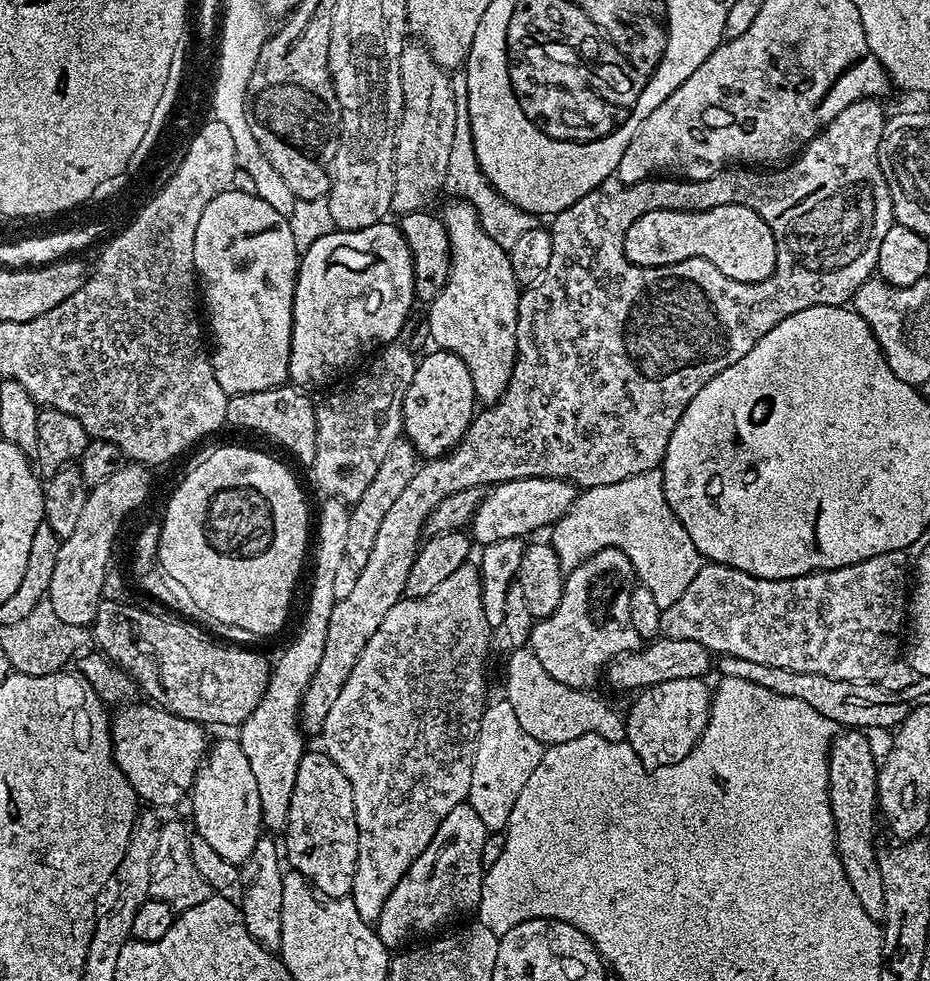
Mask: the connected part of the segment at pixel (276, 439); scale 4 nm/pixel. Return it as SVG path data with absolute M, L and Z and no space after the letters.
M281 386L257 392L240 392L229 396L226 421L236 428L257 432L276 444L281 444L298 463L311 466L316 449L316 404L308 401L303 391L295 386Z

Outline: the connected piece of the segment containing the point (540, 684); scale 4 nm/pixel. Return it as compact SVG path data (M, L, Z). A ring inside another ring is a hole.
M516 646L511 649L512 657L504 664L504 696L508 699L507 707L518 718L518 726L530 734L540 744L561 744L570 742L570 738L582 738L586 734L598 734L606 738L610 744L619 744L625 739L625 717L616 713L600 696L591 696L588 690L571 688L546 674L542 670L542 662L533 654L531 647Z

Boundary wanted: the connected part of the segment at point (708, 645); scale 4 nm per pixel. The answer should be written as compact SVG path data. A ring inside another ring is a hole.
M887 552L825 572L767 580L725 564L704 562L698 574L694 574L694 582L682 590L682 598L661 611L660 630L670 638L698 642L709 653L720 656L746 658L782 670L822 674L831 680L876 682L882 670L901 655L900 635L906 632L906 609L910 604L908 563L909 557L904 552Z

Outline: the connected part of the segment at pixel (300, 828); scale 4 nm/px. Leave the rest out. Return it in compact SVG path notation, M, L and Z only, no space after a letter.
M322 750L305 751L304 757L298 762L298 778L294 778L294 794L290 794L290 814L288 815L288 826L282 833L282 852L290 863L291 871L302 874L311 887L315 888L317 893L322 896L329 896L337 900L340 896L347 896L351 893L354 886L354 870L358 862L358 834L360 827L356 821L356 811L354 810L354 794L350 782L346 778L346 774L342 774L342 770L338 770L338 766L324 753Z

